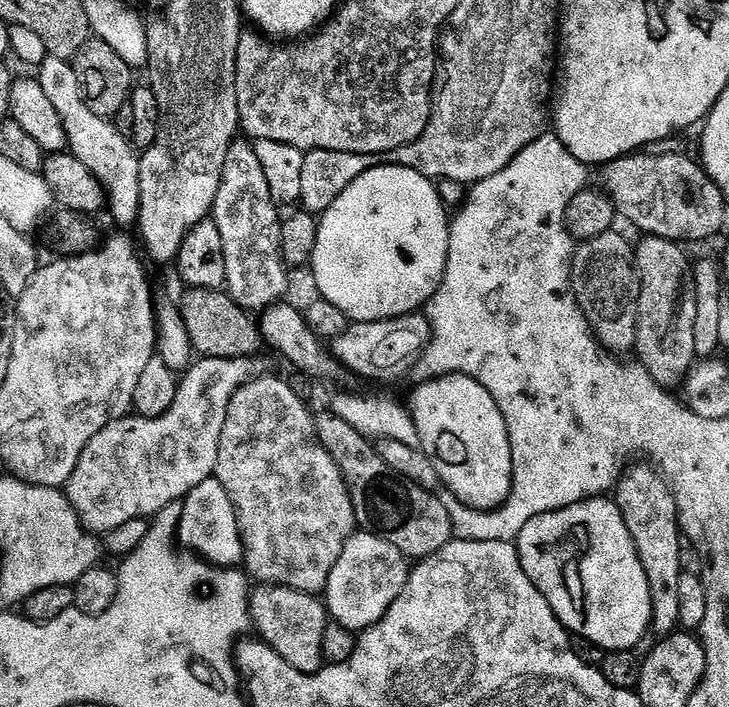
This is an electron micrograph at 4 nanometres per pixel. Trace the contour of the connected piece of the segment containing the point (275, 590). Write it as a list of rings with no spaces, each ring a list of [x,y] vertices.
[[[256,586],[250,592],[250,620],[256,623],[259,639],[273,648],[294,670],[312,676],[325,667],[324,635],[330,617],[319,595],[283,586]]]

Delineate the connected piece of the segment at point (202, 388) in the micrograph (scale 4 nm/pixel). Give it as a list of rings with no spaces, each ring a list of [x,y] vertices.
[[[213,356],[200,358],[183,373],[176,396],[168,412],[153,420],[144,420],[137,414],[129,414],[125,420],[113,418],[108,425],[82,450],[74,474],[66,485],[66,497],[71,509],[89,533],[107,534],[127,524],[135,525],[143,516],[155,517],[164,508],[173,507],[174,501],[183,501],[192,488],[213,479],[218,450],[222,438],[222,426],[226,426],[226,414],[235,392],[228,392],[224,400],[216,400],[216,361]]]

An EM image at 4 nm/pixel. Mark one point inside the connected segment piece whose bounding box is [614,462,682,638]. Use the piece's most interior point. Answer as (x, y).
(645, 500)

